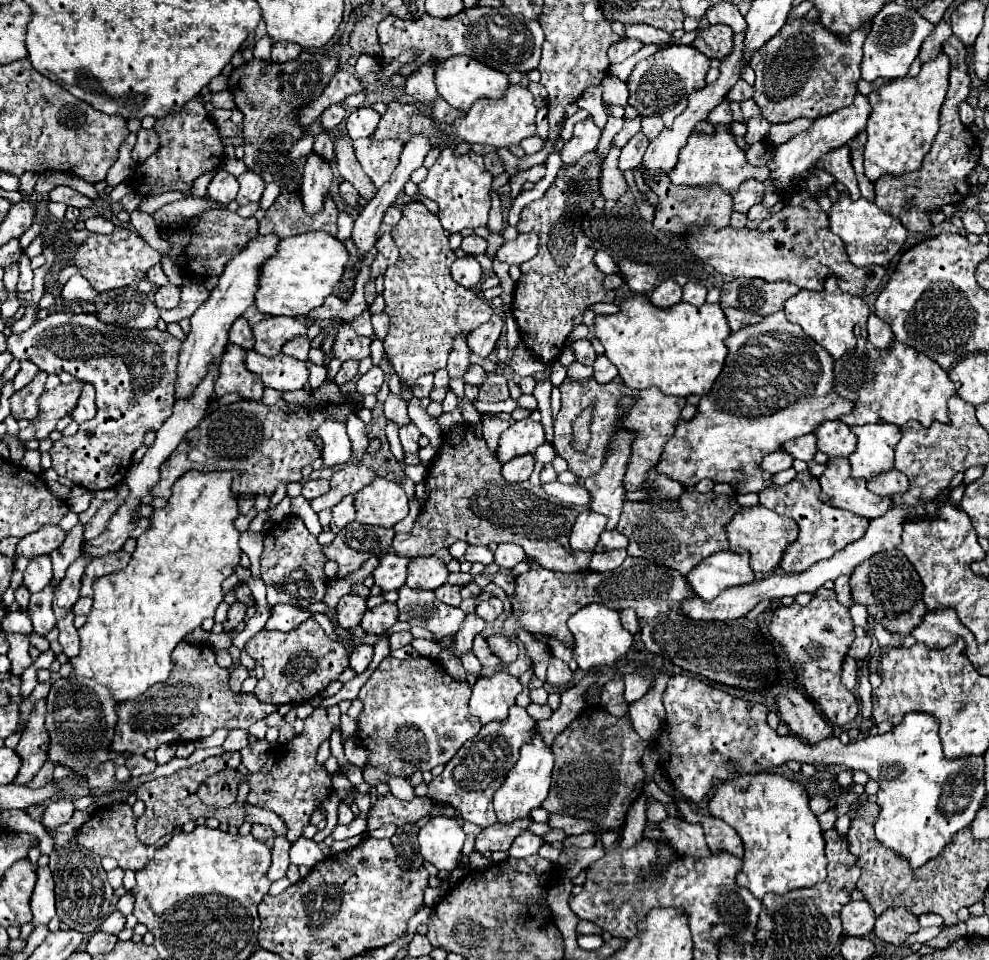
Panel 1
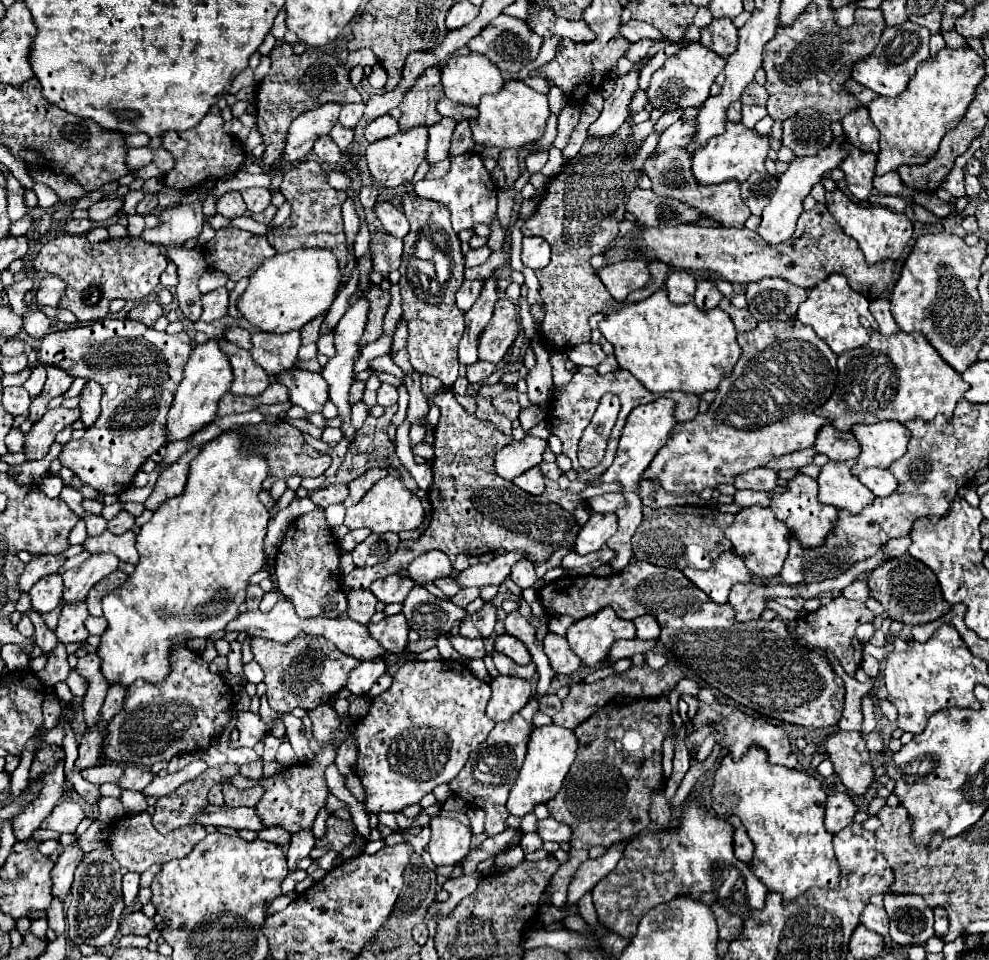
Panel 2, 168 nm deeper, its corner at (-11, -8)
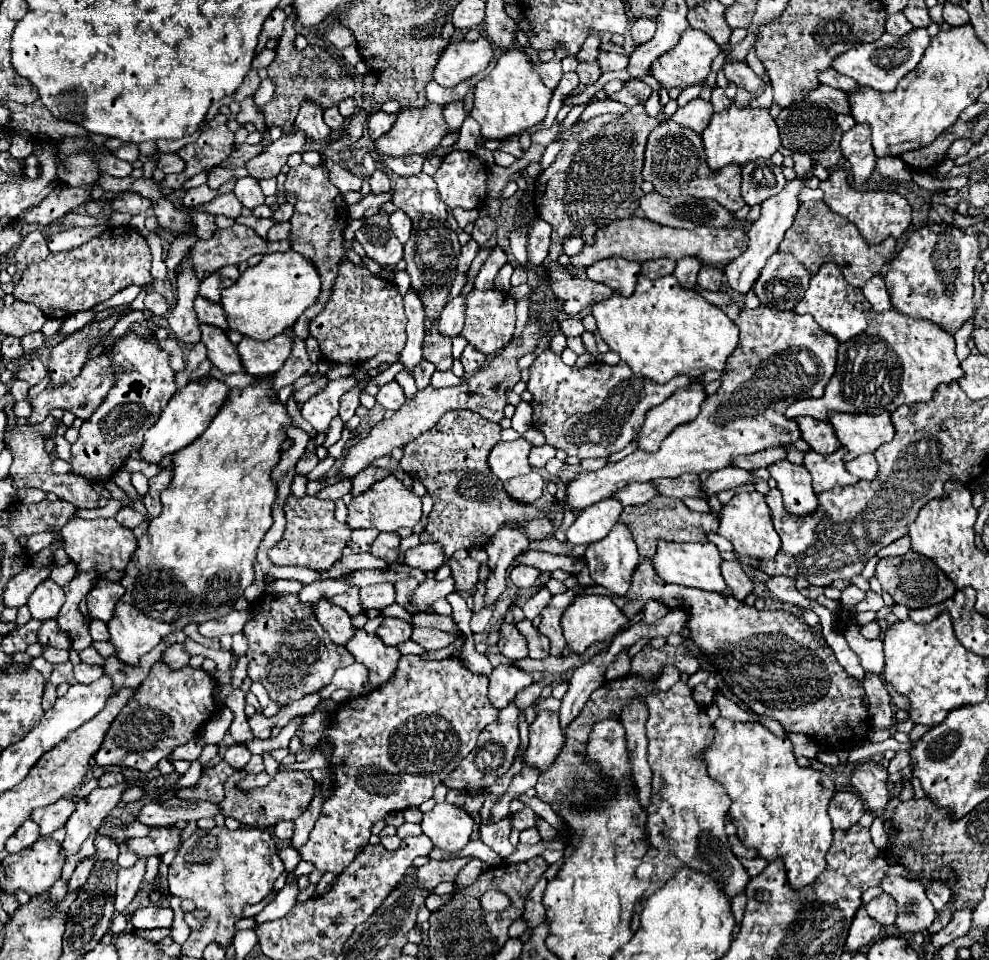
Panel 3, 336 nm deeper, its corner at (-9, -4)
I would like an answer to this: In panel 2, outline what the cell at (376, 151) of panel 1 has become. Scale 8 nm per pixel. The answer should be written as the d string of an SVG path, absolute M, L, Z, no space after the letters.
M414 126L408 130L400 130L394 136L388 136L380 142L372 142L366 148L366 160L368 160L368 168L370 174L382 184L382 186L402 186L404 182L412 180L412 176L416 174L418 164L426 158L426 148L428 148L428 126Z

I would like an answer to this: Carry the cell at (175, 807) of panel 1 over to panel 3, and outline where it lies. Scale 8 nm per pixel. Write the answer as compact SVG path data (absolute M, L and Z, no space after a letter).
M220 762L216 766L204 768L200 774L200 780L190 786L190 788L182 788L176 792L178 798L182 800L208 800L208 802L222 802L224 798L224 782L228 776L232 776L236 770L228 764L228 762Z

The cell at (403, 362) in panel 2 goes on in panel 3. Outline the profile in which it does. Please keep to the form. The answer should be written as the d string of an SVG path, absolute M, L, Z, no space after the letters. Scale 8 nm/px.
M350 260L342 262L342 270L338 272L338 282L332 288L332 298L326 304L326 308L310 322L310 334L318 340L322 358L326 356L328 362L340 364L360 364L378 352L392 352L400 354L402 346L406 342L406 314L404 314L404 302L402 296L398 294L396 286L388 280L382 280L368 272L368 268L358 268Z

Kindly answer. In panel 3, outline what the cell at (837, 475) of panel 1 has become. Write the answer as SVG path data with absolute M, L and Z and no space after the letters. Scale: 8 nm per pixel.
M842 448L830 456L822 456L822 454L810 450L810 452L806 452L804 466L812 474L816 494L826 492L834 486L854 486L860 482L846 470Z

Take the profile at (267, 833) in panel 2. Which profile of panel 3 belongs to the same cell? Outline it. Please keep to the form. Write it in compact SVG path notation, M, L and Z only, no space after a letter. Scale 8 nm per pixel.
M278 822L274 826L274 834L280 838L280 840L290 840L292 838L292 830L294 830L294 822Z

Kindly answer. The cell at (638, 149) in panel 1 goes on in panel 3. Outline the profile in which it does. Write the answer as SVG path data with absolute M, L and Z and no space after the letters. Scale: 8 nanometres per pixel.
M696 98L692 102L688 102L686 106L678 108L672 116L672 120L684 128L694 130L696 134L702 134L702 130L706 128L706 124L710 122L710 116L714 114L714 108L710 102L704 102L702 98Z

